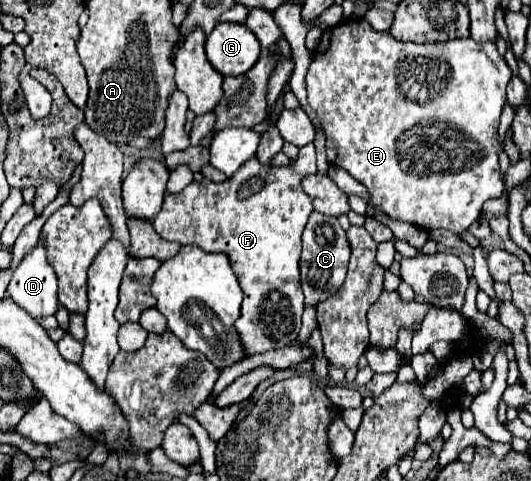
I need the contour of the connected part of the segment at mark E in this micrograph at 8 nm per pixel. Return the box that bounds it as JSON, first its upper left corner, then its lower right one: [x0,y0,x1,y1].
[307,18,511,232]

